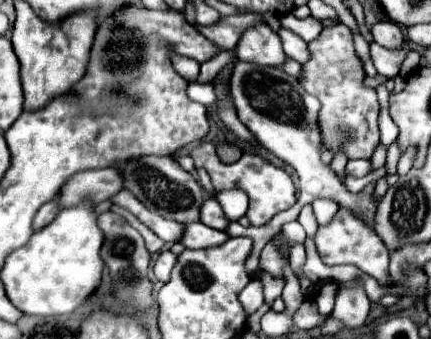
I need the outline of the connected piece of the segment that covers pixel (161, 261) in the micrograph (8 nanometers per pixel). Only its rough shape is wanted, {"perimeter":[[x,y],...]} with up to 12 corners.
{"perimeter":[[168,248],[154,264],[156,280],[168,282],[176,254]]}

